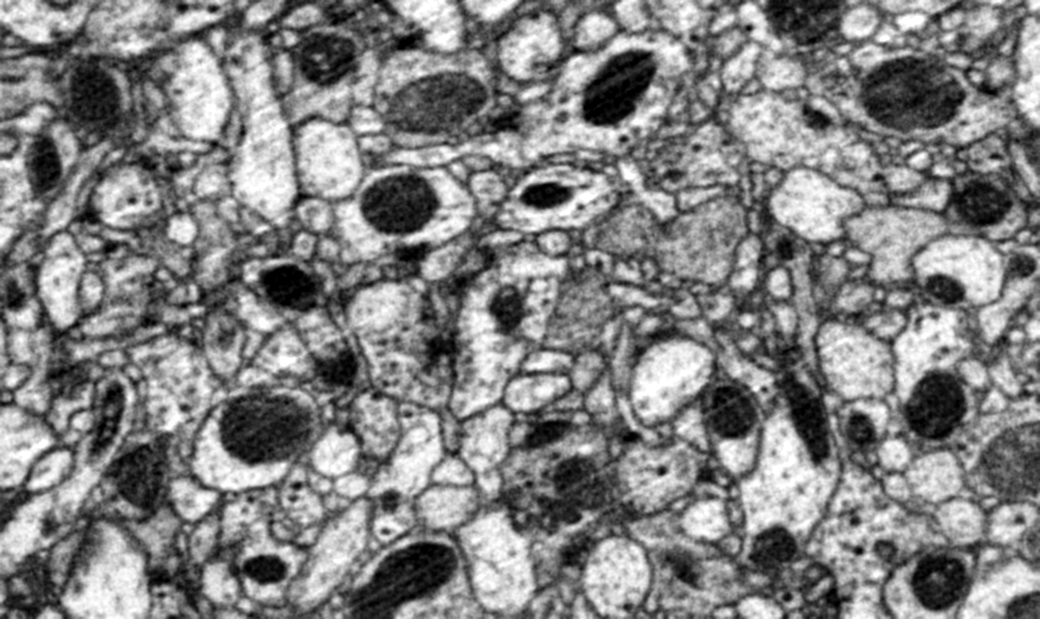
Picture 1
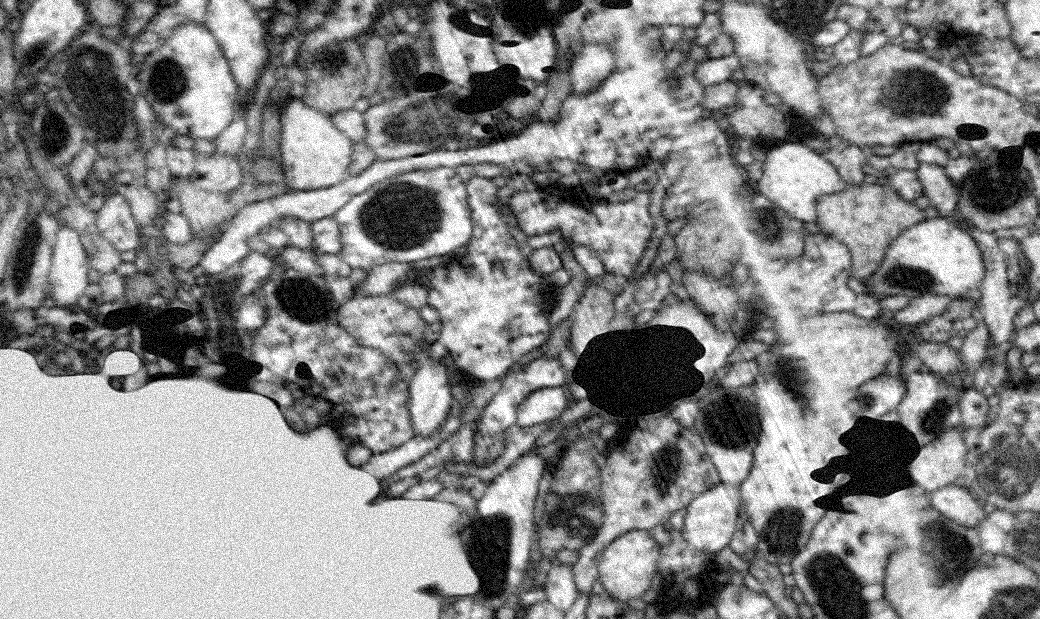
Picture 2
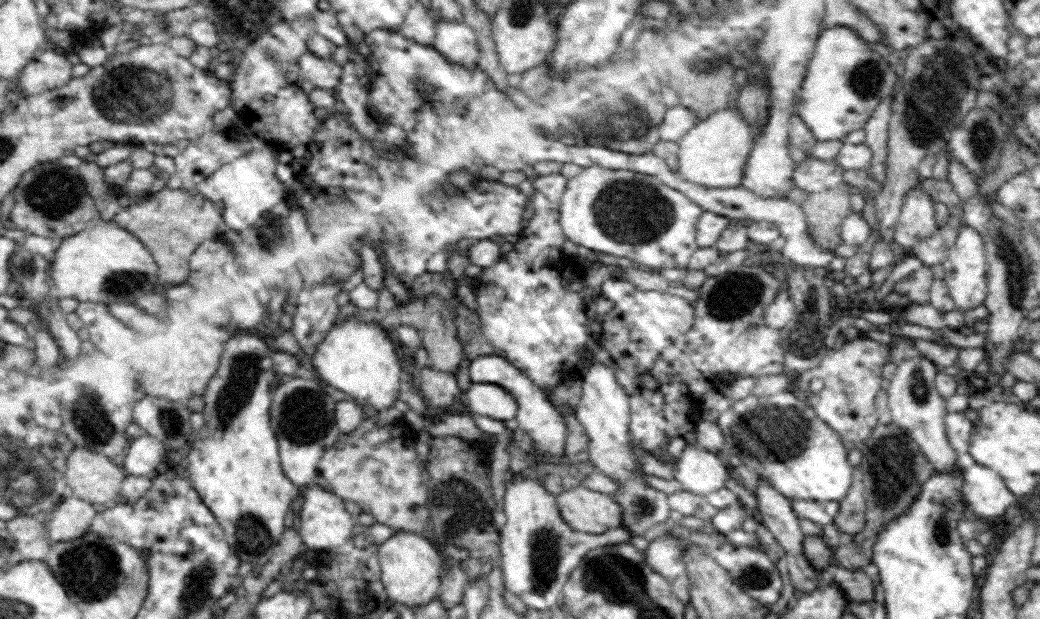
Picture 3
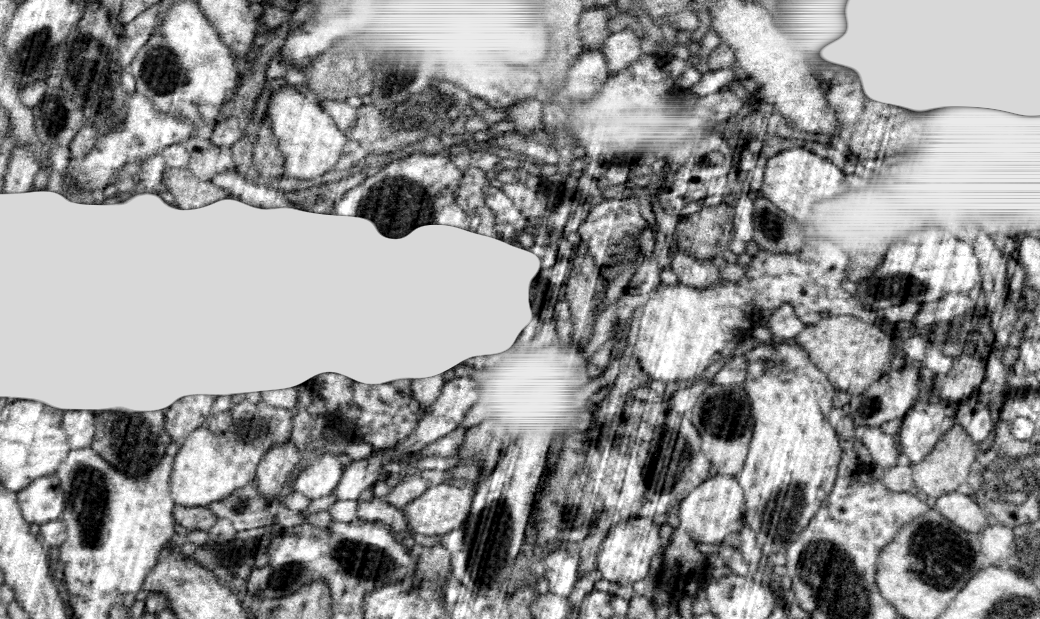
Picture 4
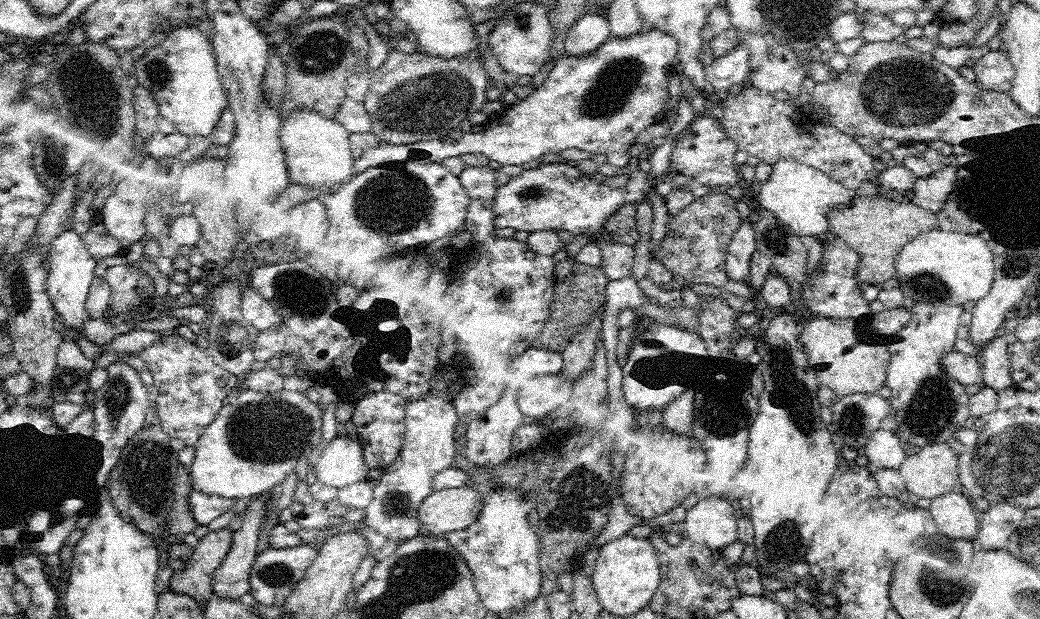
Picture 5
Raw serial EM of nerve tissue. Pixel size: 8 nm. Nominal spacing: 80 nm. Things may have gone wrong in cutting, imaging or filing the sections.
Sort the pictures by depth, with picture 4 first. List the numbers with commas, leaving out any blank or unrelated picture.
4, 2, 3, 5, 1

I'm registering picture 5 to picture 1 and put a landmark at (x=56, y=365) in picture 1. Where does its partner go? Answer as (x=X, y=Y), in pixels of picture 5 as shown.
(x=62, y=368)

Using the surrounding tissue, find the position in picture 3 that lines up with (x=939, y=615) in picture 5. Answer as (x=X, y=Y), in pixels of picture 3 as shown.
(x=98, y=616)

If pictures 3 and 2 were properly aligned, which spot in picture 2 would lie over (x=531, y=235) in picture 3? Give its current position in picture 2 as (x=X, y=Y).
(x=503, y=238)

